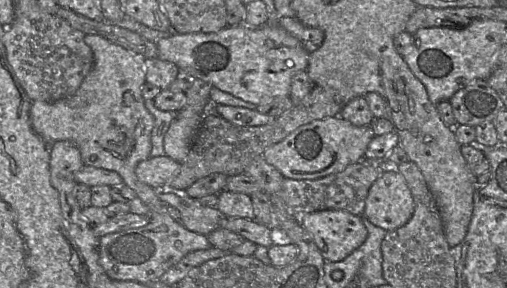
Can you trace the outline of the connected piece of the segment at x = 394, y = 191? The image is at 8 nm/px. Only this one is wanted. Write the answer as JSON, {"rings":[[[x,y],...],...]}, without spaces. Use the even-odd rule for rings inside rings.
{"rings":[[[390,163],[369,189],[363,217],[387,231],[405,225],[412,217],[415,203],[403,175]]]}

